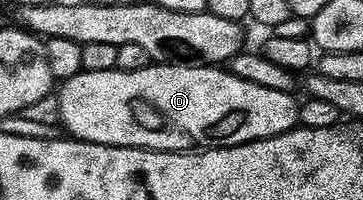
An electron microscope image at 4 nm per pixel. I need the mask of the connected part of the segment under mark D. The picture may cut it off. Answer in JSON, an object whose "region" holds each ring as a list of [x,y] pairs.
{"region":[[[89,43],[81,51],[83,72],[73,75],[73,79],[62,82],[58,86],[59,120],[66,132],[72,138],[81,141],[92,141],[98,145],[127,145],[131,149],[165,149],[168,151],[191,151],[196,147],[222,147],[225,145],[243,145],[246,141],[259,141],[262,137],[275,137],[278,133],[287,133],[299,125],[300,102],[294,101],[294,96],[285,91],[273,91],[269,87],[261,87],[257,83],[249,83],[245,79],[237,79],[223,67],[212,67],[207,63],[195,65],[167,65],[171,63],[152,63],[141,71],[125,71],[115,68],[119,46],[113,43]]]}

